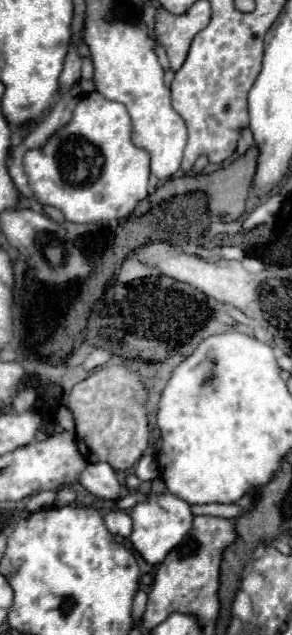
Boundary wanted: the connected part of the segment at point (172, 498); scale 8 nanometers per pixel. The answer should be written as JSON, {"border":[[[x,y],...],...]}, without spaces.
{"border":[[[168,491],[164,495],[148,495],[148,501],[138,503],[130,511],[130,517],[132,517],[130,543],[150,565],[160,565],[168,555],[168,551],[172,551],[172,547],[176,547],[192,527],[190,505]]]}

